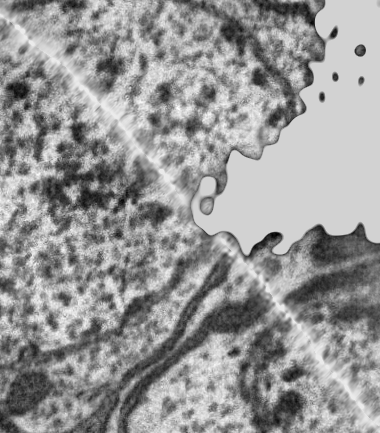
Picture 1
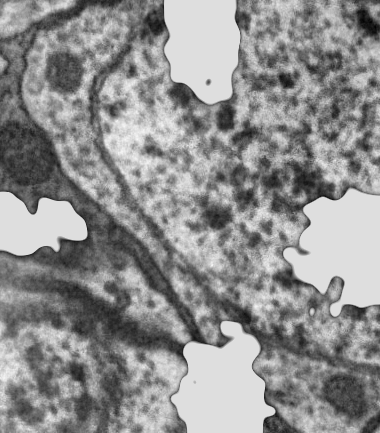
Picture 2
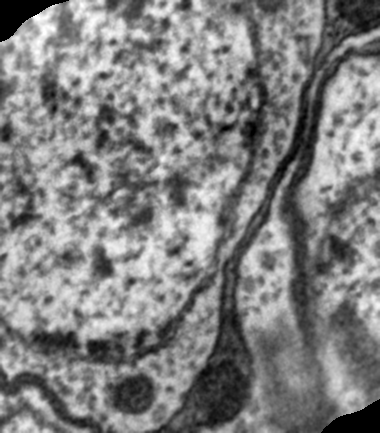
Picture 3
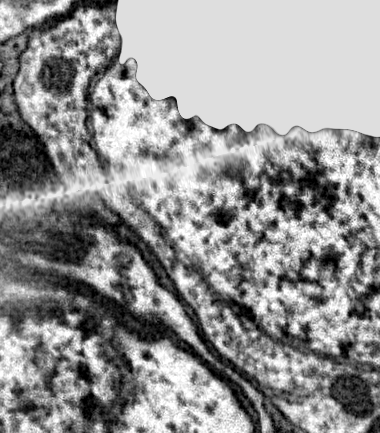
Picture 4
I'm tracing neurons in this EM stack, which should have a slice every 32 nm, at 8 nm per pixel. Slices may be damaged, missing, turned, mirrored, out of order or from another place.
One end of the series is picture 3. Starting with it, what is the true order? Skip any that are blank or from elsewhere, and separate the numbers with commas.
3, 1, 4, 2

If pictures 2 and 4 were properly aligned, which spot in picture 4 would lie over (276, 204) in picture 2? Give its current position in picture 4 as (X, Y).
(282, 203)

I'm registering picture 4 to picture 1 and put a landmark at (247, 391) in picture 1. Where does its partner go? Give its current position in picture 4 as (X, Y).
(133, 395)

